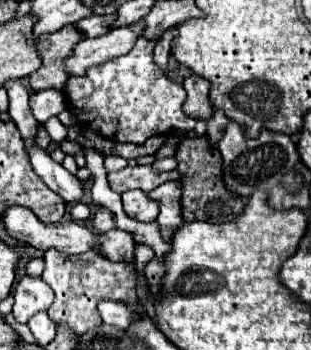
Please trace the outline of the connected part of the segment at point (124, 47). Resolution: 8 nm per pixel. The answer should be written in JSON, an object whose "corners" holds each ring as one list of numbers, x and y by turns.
{"corners":[[133,24,133,26,111,28,111,30,109,30,107,34,103,34,103,36,81,40,81,42,75,46,75,52,73,52,71,56,67,56,65,62,63,62,67,74,69,74,69,76,83,76,91,66,101,66,101,64,105,64,105,62,109,62,109,60,113,60,113,58,117,58,117,56,127,54,127,52,133,48,135,40,137,40,137,38,135,38,135,28,139,28,139,26]]}

